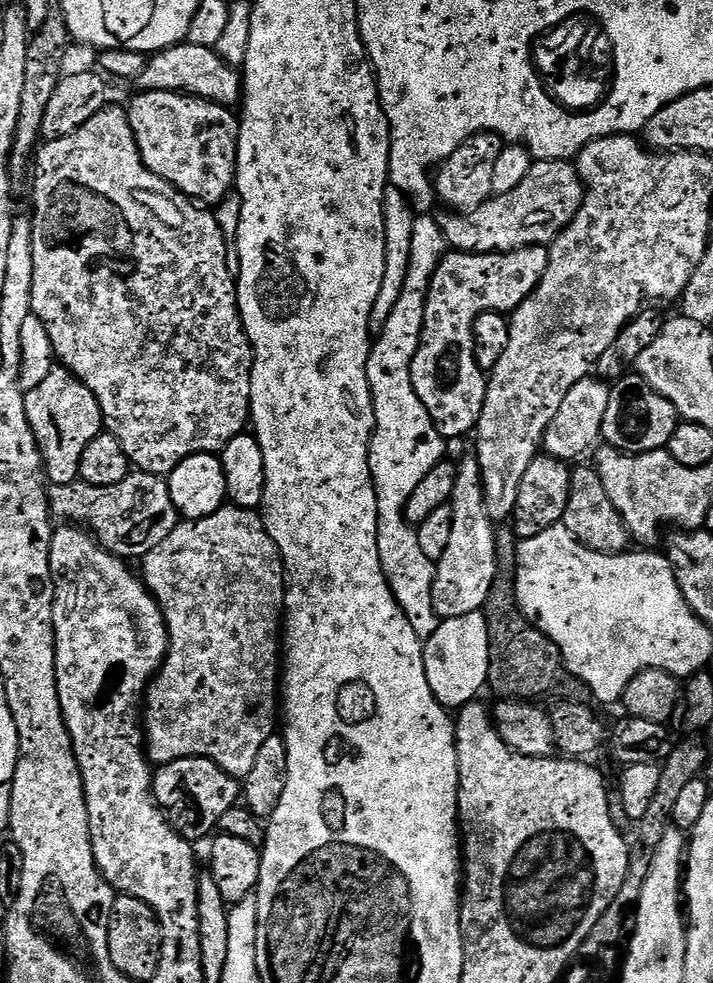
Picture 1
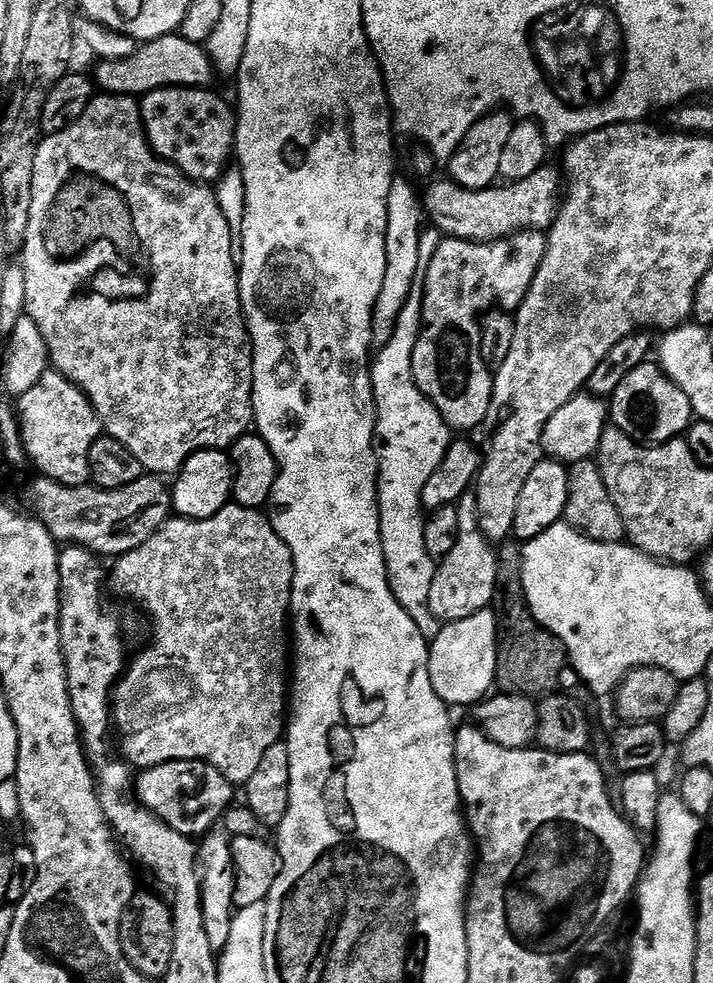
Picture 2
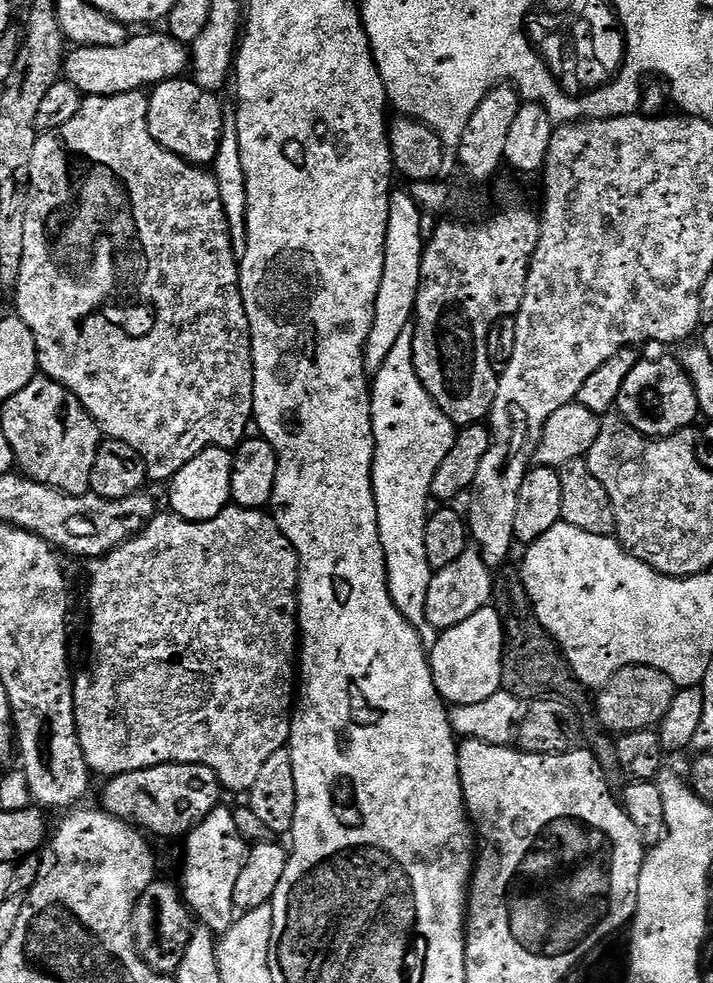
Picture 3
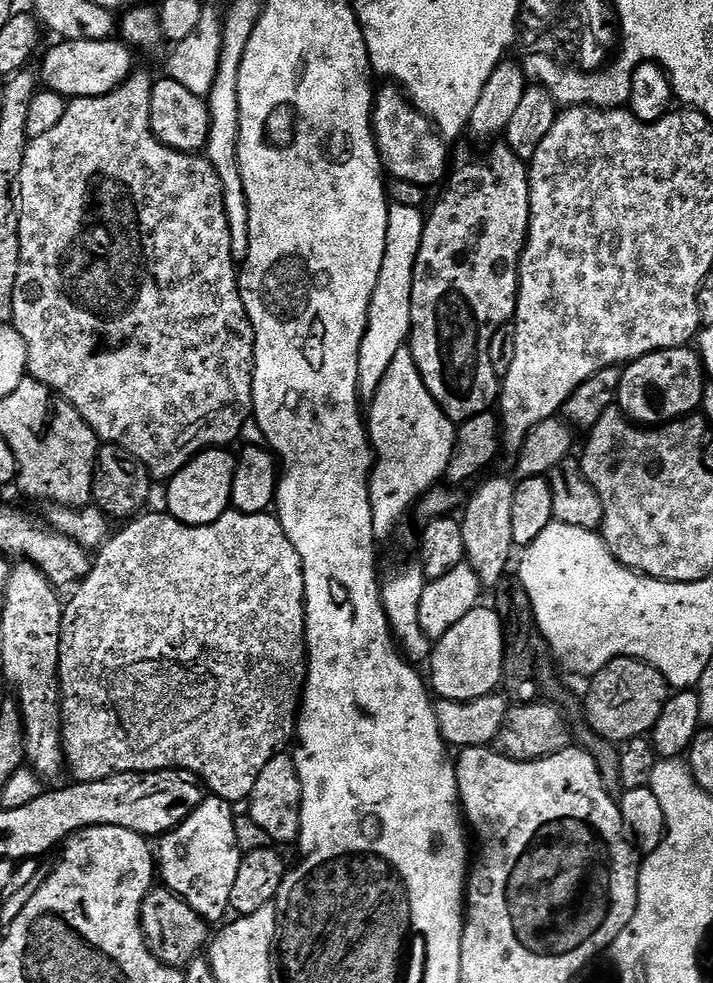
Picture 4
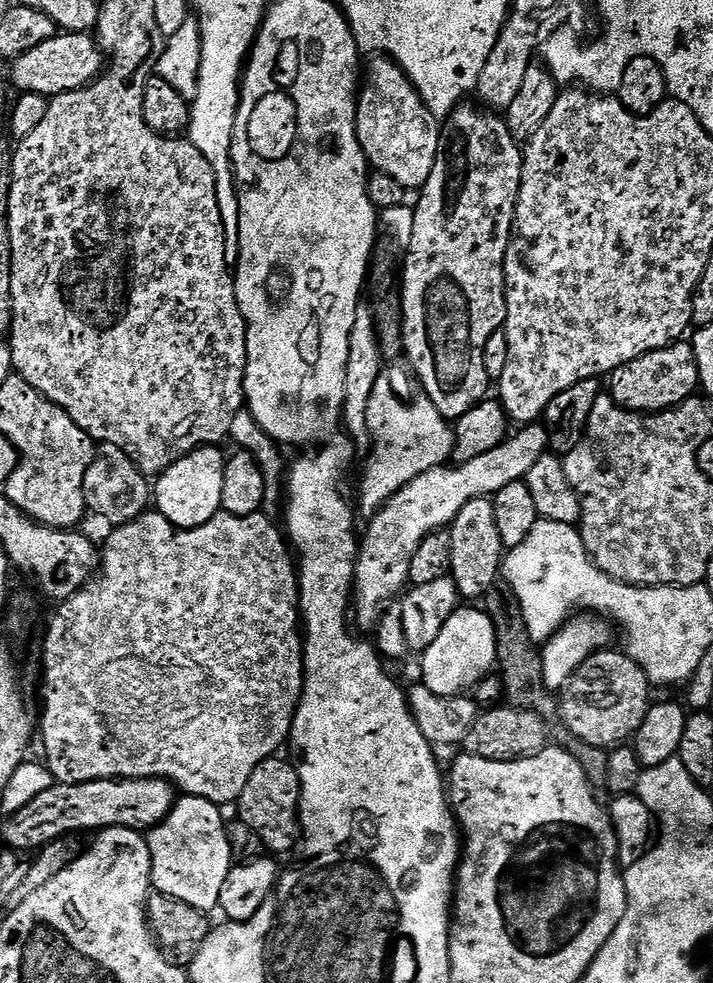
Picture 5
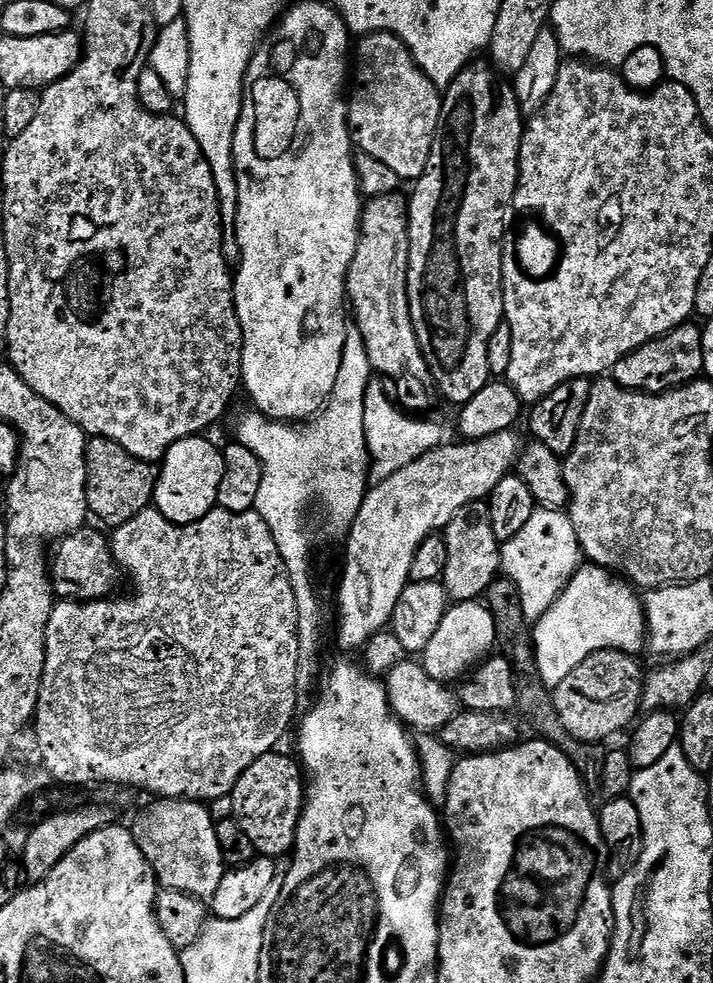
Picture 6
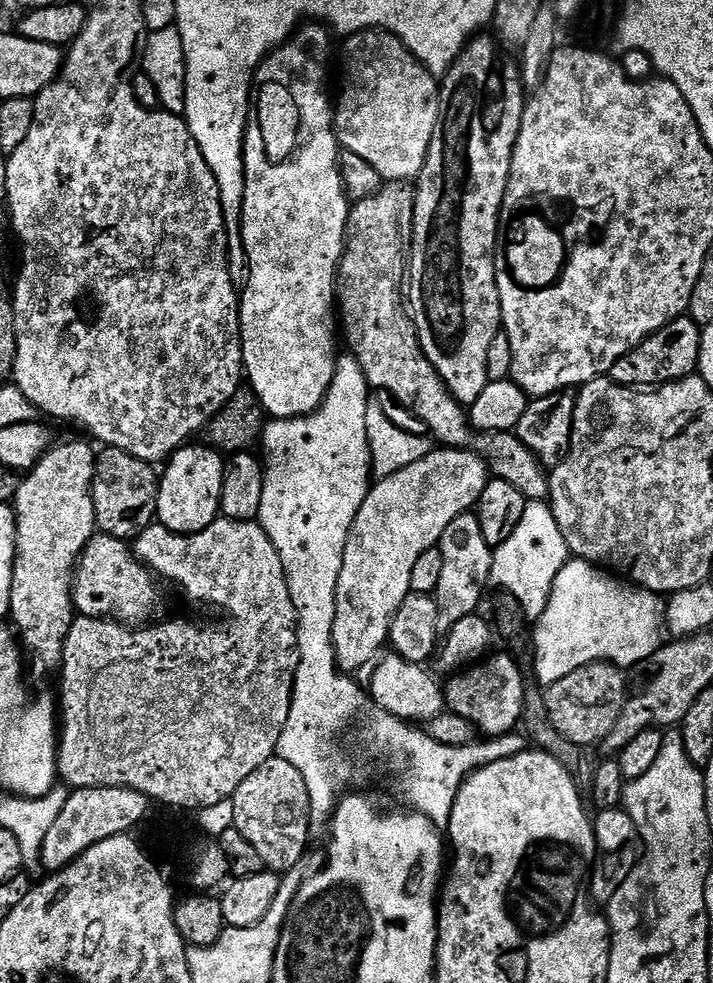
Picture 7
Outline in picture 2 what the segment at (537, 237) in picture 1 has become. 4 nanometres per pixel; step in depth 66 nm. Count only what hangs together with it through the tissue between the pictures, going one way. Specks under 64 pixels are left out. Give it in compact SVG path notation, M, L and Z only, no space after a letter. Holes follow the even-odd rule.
M545 166L539 168L534 174L530 174L530 178L505 183L503 185L505 188L493 186L477 192L455 184L450 178L433 179L431 181L433 184L422 192L422 212L427 219L428 216L432 219L432 224L438 231L444 232L440 234L453 240L469 240L475 244L488 244L491 240L505 240L507 236L513 236L516 232L547 230L556 221L556 213L559 212L562 203L562 176L557 169L556 172L551 166Z

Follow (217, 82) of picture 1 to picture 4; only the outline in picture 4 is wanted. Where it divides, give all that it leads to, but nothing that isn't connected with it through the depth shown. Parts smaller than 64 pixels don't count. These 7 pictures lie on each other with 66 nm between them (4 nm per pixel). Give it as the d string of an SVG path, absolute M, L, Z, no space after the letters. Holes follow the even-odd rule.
M123 39L60 40L44 56L38 67L43 87L65 98L94 98L112 92L134 71L133 49Z

